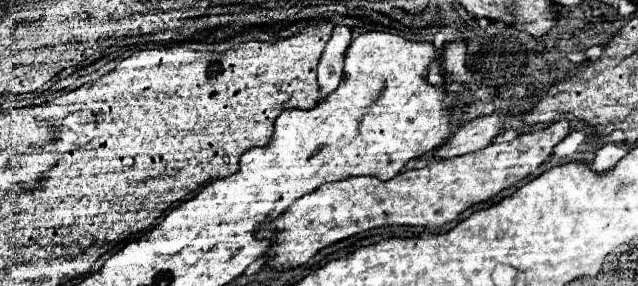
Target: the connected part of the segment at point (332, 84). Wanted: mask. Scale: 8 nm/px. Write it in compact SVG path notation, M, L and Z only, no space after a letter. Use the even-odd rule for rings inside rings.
M336 25L318 63L318 85L322 91L322 99L328 93L332 93L342 79L344 49L350 45L350 41L352 41L350 29L344 25Z

